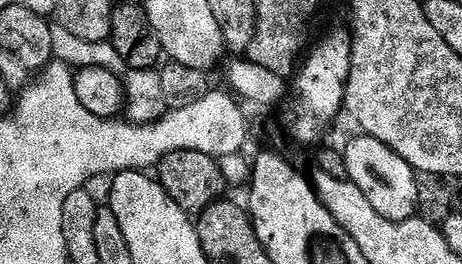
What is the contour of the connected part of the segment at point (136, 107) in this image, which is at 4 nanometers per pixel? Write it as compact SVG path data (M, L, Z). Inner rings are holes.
M55 23L51 25L51 45L54 60L67 64L74 70L97 67L105 68L108 71L113 71L116 75L123 76L128 122L138 125L153 123L166 114L167 108L163 97L160 74L153 69L146 71L127 70L123 57L119 55L117 49L109 41L104 43L84 41L81 37L75 37L73 33L68 32L61 24Z

